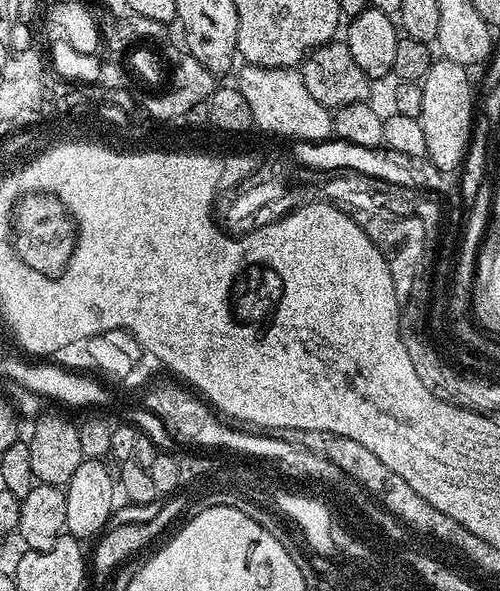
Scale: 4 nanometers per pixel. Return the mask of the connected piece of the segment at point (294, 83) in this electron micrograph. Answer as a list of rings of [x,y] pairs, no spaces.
[[[245,65],[243,69],[238,89],[242,92],[242,96],[246,96],[248,102],[251,102],[252,114],[256,115],[257,123],[274,131],[277,139],[292,138],[291,140],[301,142],[320,142],[333,137],[333,111],[318,104],[318,100],[310,96],[299,69],[283,70],[249,65]]]

